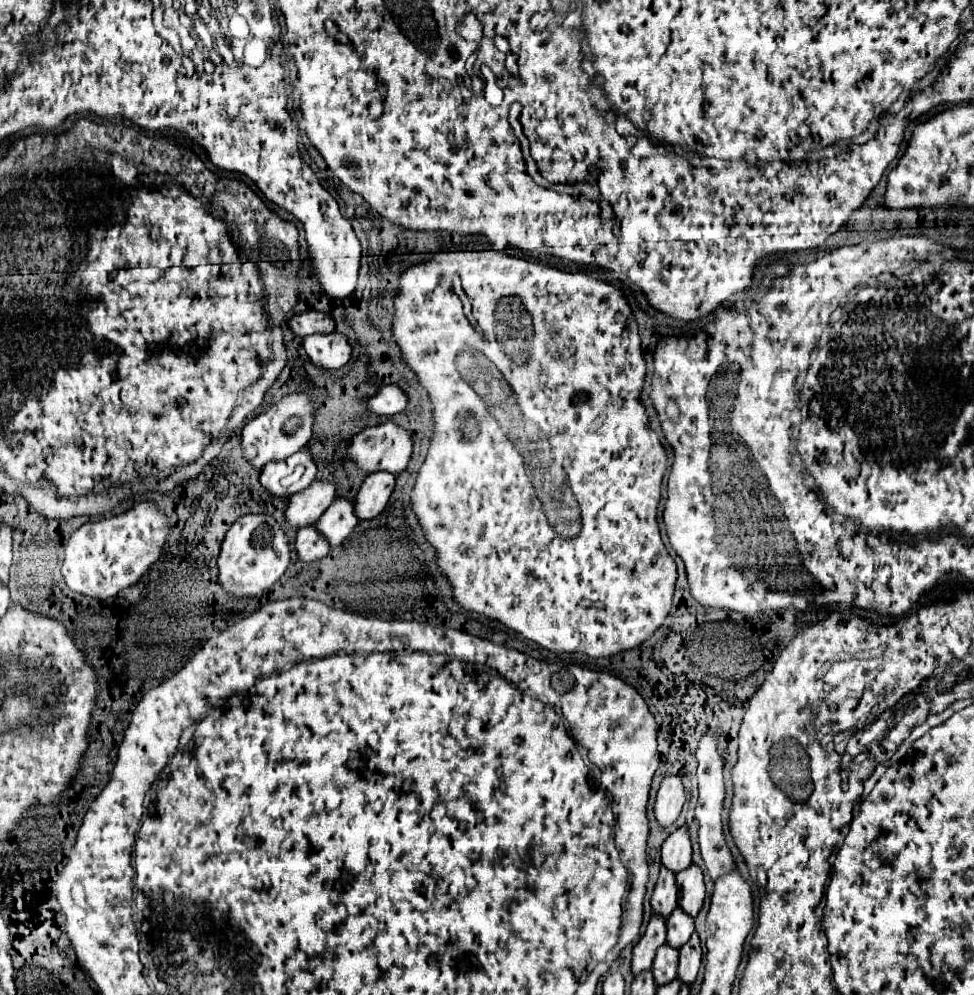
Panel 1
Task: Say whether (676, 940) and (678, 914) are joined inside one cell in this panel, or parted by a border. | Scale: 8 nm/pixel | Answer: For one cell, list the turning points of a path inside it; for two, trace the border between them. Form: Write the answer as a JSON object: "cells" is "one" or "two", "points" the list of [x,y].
{"cells":"one","points":[[678,940]]}

